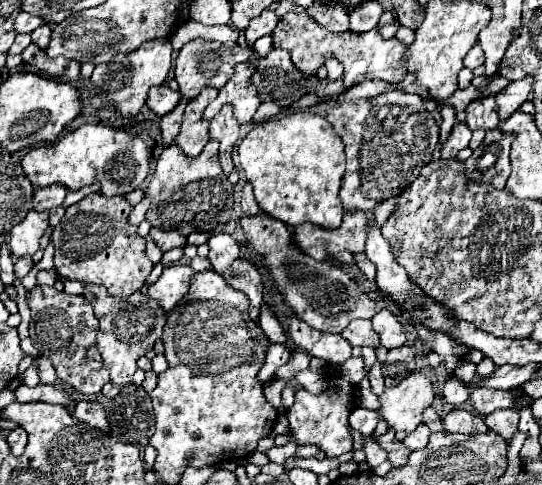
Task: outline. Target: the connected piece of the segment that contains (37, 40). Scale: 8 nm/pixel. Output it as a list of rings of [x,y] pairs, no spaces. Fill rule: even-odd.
[[[49,26],[37,28],[37,30],[31,32],[31,38],[33,38],[33,44],[37,44],[39,48],[45,50],[47,44],[49,44],[49,40],[51,40],[51,28],[49,28]]]

